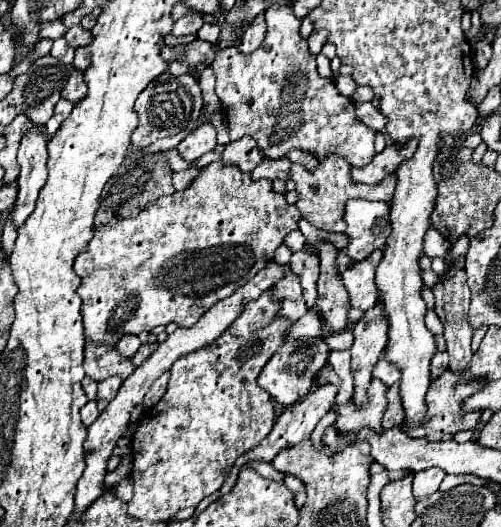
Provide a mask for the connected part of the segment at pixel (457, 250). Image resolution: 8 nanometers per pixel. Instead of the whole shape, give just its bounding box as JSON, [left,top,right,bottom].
[444,235,470,261]

